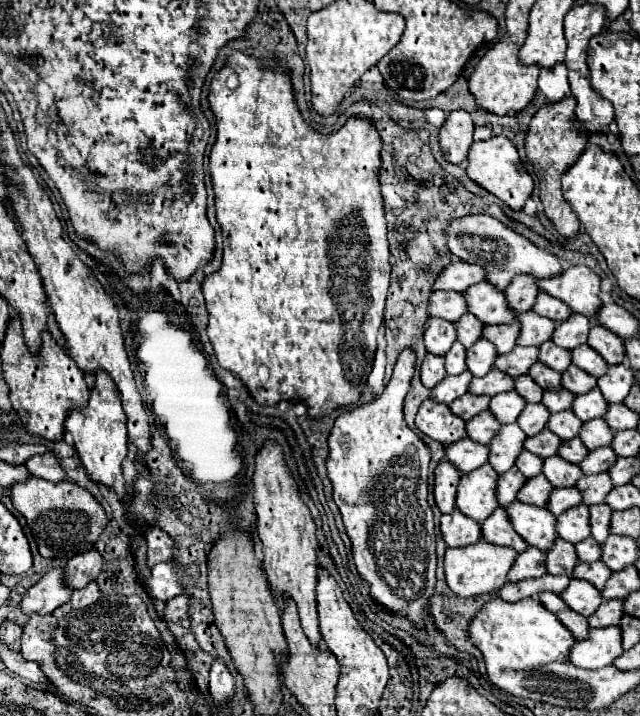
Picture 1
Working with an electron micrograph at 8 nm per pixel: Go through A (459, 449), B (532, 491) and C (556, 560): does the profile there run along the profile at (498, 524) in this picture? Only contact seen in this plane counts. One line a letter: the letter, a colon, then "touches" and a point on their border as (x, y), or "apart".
A: apart
B: apart
C: apart

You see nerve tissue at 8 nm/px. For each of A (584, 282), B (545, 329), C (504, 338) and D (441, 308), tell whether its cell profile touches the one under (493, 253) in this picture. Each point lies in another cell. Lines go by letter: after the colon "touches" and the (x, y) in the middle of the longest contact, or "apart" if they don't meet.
A: touches (552, 276)
B: apart
C: apart
D: apart

